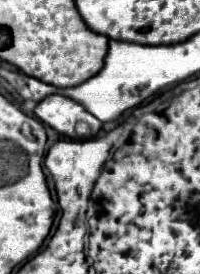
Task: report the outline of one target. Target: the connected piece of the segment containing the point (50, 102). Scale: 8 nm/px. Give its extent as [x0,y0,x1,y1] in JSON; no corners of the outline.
[35,94,101,139]

